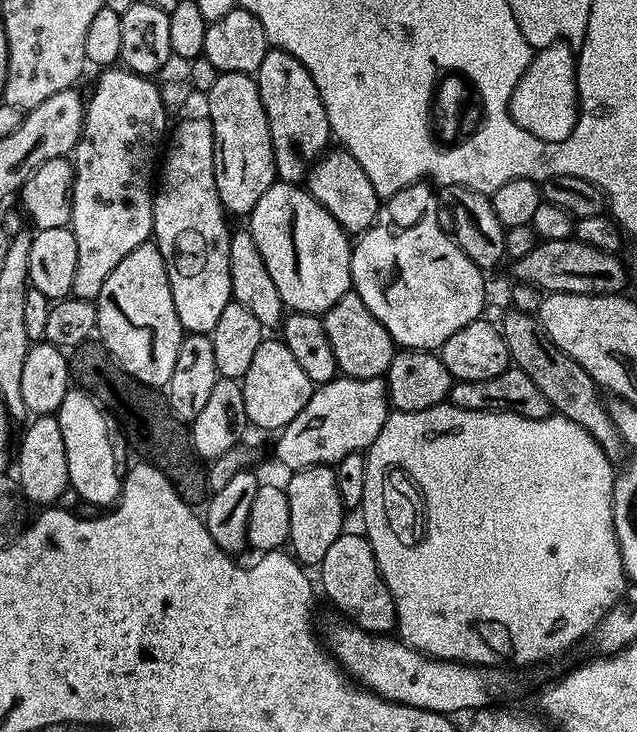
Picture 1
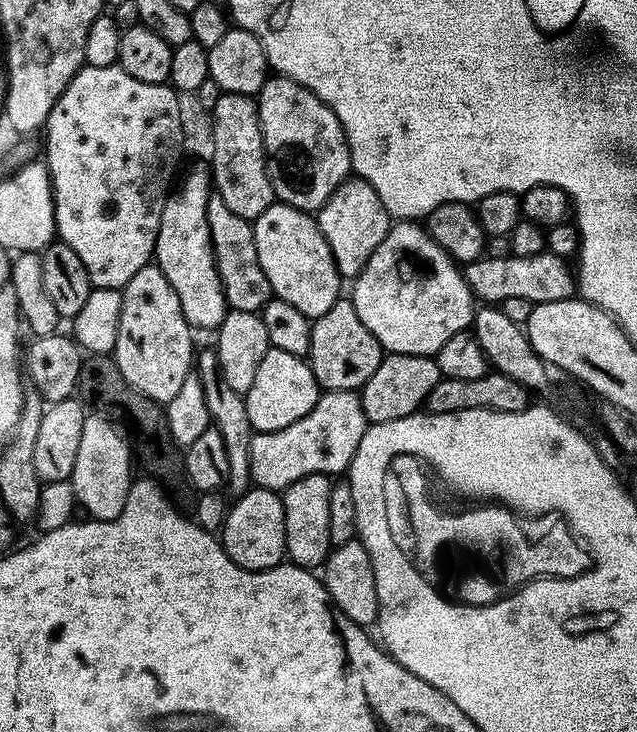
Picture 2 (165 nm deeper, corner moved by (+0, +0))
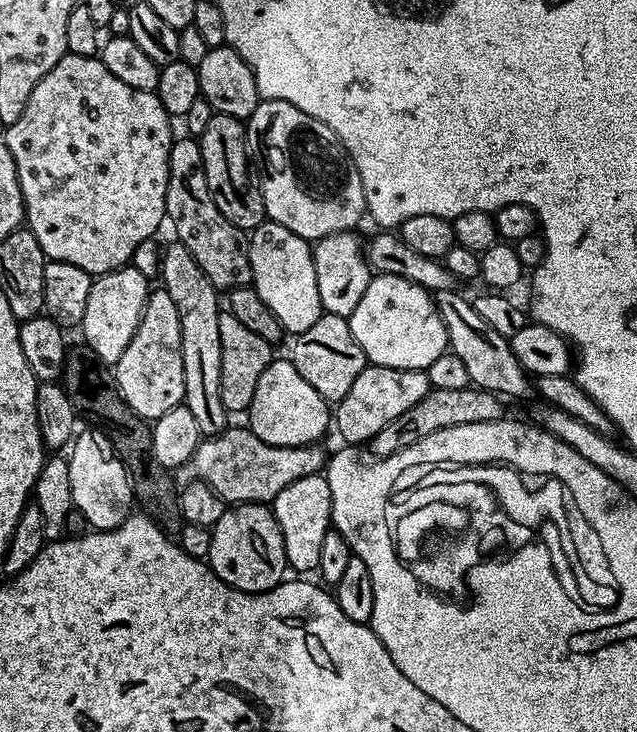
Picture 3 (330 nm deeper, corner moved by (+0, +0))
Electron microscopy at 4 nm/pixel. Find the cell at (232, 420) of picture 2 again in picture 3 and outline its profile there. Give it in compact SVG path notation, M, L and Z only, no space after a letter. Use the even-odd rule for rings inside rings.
M172 242L168 249L163 249L158 280L164 283L161 284L163 292L170 294L174 306L178 306L182 322L182 370L186 378L183 407L194 414L194 422L198 422L205 437L217 436L230 424L230 413L222 406L220 389L222 342L218 338L218 318L222 304L216 301L218 289L202 274L202 266L194 262L194 254L179 242Z

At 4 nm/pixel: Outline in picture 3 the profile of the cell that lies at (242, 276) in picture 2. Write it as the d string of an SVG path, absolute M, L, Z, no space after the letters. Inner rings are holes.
M173 139L166 182L166 216L176 223L175 239L194 254L194 262L202 266L202 274L210 278L215 288L227 290L251 285L252 271L245 237L230 218L222 218L222 210L218 210L218 206L214 206L214 198L210 198L199 139Z

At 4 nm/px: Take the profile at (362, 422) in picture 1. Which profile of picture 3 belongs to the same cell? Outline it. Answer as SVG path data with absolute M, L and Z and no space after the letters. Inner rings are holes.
M229 426L217 436L201 439L191 461L175 469L174 478L179 485L191 483L193 478L217 492L221 500L229 505L264 504L286 490L290 482L323 473L326 468L326 452L319 443L287 448L262 442L253 434L251 428ZM192 472L196 476L192 476Z

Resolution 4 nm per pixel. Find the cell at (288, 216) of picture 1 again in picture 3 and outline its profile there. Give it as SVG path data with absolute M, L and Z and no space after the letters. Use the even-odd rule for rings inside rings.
M265 219L264 223L251 229L246 240L246 247L252 271L251 287L256 289L258 298L262 298L262 302L266 302L266 306L270 306L270 311L274 314L274 318L278 318L285 333L295 337L310 330L310 326L314 326L314 322L318 322L318 318L325 313L322 298L318 298L318 278L314 274L312 244L298 234L294 234L294 230L286 230L286 226L278 226L278 222Z

